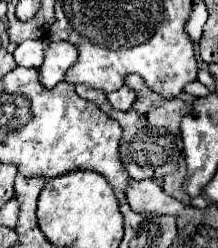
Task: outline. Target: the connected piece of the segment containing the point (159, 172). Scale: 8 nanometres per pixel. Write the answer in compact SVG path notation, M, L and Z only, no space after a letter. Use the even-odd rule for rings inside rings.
M129 75L129 77L135 77L135 95L139 97L137 103L129 111L113 109L105 101L103 91L95 91L91 87L85 87L85 85L77 85L77 95L89 97L93 103L99 105L99 109L103 113L107 113L111 119L115 119L123 127L123 137L119 143L119 155L121 155L125 171L135 181L159 179L159 177L165 177L165 175L177 171L179 157L183 157L183 139L181 139L181 131L179 131L179 121L187 111L191 111L197 97L183 93L175 99L163 99L161 95L155 95L155 91L151 91L143 83L143 79L139 79L139 75Z

